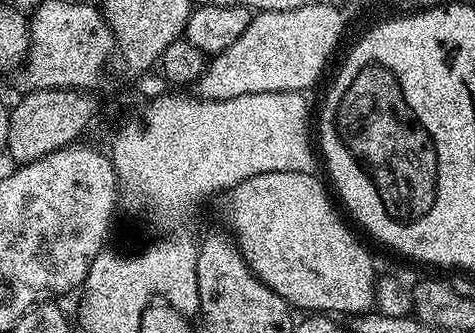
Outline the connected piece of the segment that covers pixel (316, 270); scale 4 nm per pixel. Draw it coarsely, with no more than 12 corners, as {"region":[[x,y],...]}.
{"region":[[314,173],[225,190],[248,267],[295,310],[371,312],[374,261]]}

